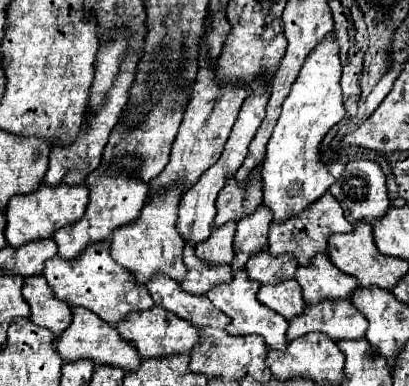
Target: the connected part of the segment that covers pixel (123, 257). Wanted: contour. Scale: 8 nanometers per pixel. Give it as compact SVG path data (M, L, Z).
M171 187L165 193L159 193L151 201L147 199L145 207L141 209L139 219L113 233L111 249L109 249L111 257L115 263L125 267L133 275L137 285L145 287L151 281L151 277L155 277L159 273L175 279L177 283L181 283L183 277L187 275L187 267L183 265L185 241L179 237L179 233L175 229L179 199L181 199L181 193L175 187Z

